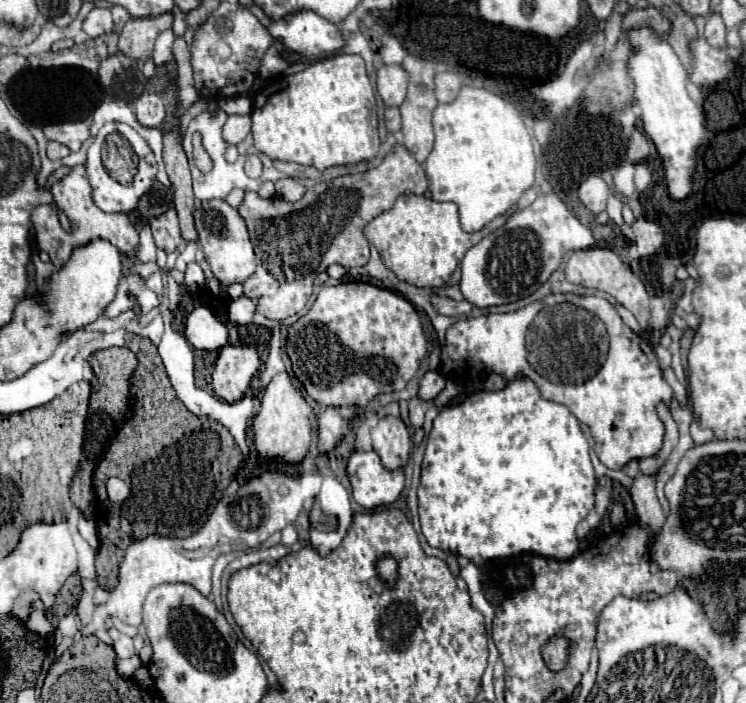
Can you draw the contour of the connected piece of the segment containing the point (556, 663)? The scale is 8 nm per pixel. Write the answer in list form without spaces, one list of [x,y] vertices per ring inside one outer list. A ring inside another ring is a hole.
[[[556,636],[544,646],[544,660],[550,670],[558,672],[564,668],[570,646],[571,643],[563,636]]]

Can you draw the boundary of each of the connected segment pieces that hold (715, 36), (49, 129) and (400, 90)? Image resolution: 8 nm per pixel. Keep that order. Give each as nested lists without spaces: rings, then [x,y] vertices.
[[[712,14],[706,22],[706,30],[704,30],[704,38],[708,40],[708,44],[712,44],[714,48],[726,48],[726,28],[722,24],[722,18],[718,14]]]
[[[62,122],[62,124],[48,124],[42,126],[46,140],[60,142],[68,146],[72,152],[80,150],[82,142],[88,138],[88,126],[84,122]]]
[[[384,64],[378,70],[378,94],[386,106],[400,106],[408,94],[408,72],[400,64]]]

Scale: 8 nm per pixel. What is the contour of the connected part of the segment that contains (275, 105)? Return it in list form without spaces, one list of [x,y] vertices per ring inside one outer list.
[[[340,54],[336,58],[310,64],[304,70],[282,78],[276,90],[262,90],[254,98],[250,116],[254,146],[272,160],[296,162],[324,170],[334,166],[356,166],[360,162],[370,162],[376,158],[376,152],[380,148],[374,88],[368,80],[362,56],[356,54]]]

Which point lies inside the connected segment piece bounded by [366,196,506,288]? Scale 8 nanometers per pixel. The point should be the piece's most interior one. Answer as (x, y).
(421, 241)

